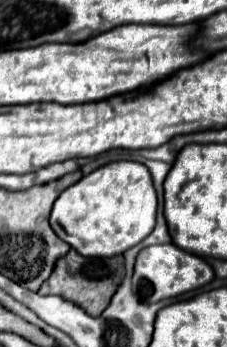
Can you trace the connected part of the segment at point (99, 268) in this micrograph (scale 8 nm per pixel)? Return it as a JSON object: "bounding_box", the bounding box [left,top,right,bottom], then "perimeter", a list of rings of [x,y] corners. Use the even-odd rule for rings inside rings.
{"bounding_box":[40,249,124,317],"perimeter":[[[74,249],[66,253],[66,257],[56,261],[54,273],[48,277],[48,281],[40,287],[40,295],[60,295],[66,301],[72,301],[74,305],[80,305],[88,315],[98,317],[106,305],[110,303],[110,297],[116,293],[118,285],[124,277],[124,259],[122,255],[110,257],[110,259],[88,259],[78,255]]]}

